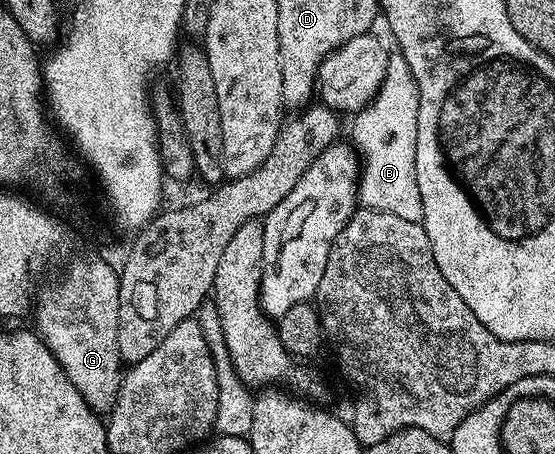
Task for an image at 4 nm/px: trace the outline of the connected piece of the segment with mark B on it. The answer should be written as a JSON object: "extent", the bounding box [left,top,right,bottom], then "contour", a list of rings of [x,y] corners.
{"extent":[351,54,424,224],"contour":[[[399,54],[389,55],[384,84],[368,107],[355,113],[351,137],[362,153],[359,203],[386,214],[398,214],[398,218],[415,224],[424,219],[424,203],[418,194],[416,177],[419,101],[420,91],[406,58]]]}

